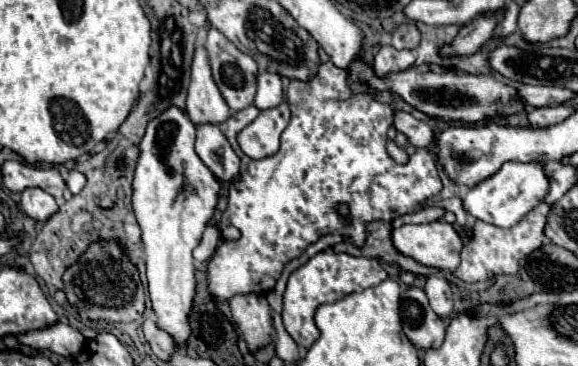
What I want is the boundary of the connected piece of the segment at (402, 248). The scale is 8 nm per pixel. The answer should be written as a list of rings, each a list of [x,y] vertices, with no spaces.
[[[433,221],[423,225],[403,225],[393,229],[393,245],[399,253],[413,257],[421,265],[455,271],[461,259],[463,241],[451,223]]]

